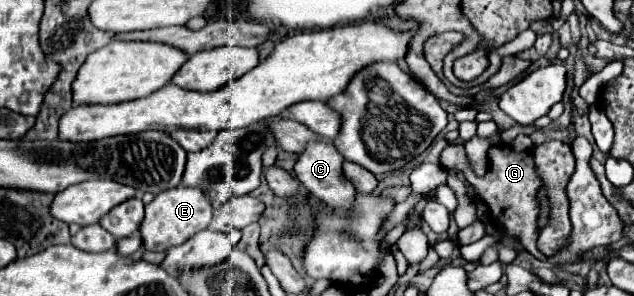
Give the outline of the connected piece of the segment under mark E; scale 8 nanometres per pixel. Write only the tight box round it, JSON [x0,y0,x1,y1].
[141,186,213,252]

